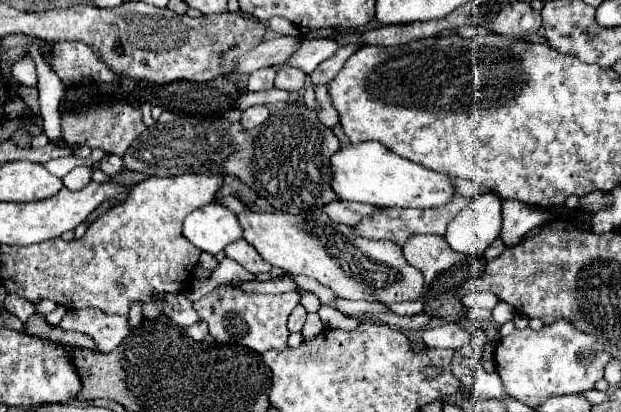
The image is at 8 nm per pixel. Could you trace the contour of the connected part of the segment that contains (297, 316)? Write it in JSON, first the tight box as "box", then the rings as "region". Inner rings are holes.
{"box":[288,305,306,331],"region":[[[298,305],[298,307],[290,313],[290,317],[288,317],[288,329],[290,329],[290,331],[300,331],[302,325],[304,325],[304,321],[306,321],[306,309],[304,309],[302,305]]]}

